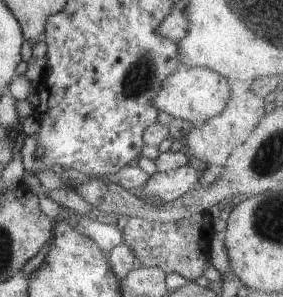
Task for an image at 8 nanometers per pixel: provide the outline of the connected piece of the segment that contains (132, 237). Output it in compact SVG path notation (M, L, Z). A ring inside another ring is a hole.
M202 211L176 221L159 222L130 216L118 223L122 243L132 250L140 265L154 266L165 274L174 272L194 280L202 275L207 262L210 239L214 233L211 219L207 211Z

